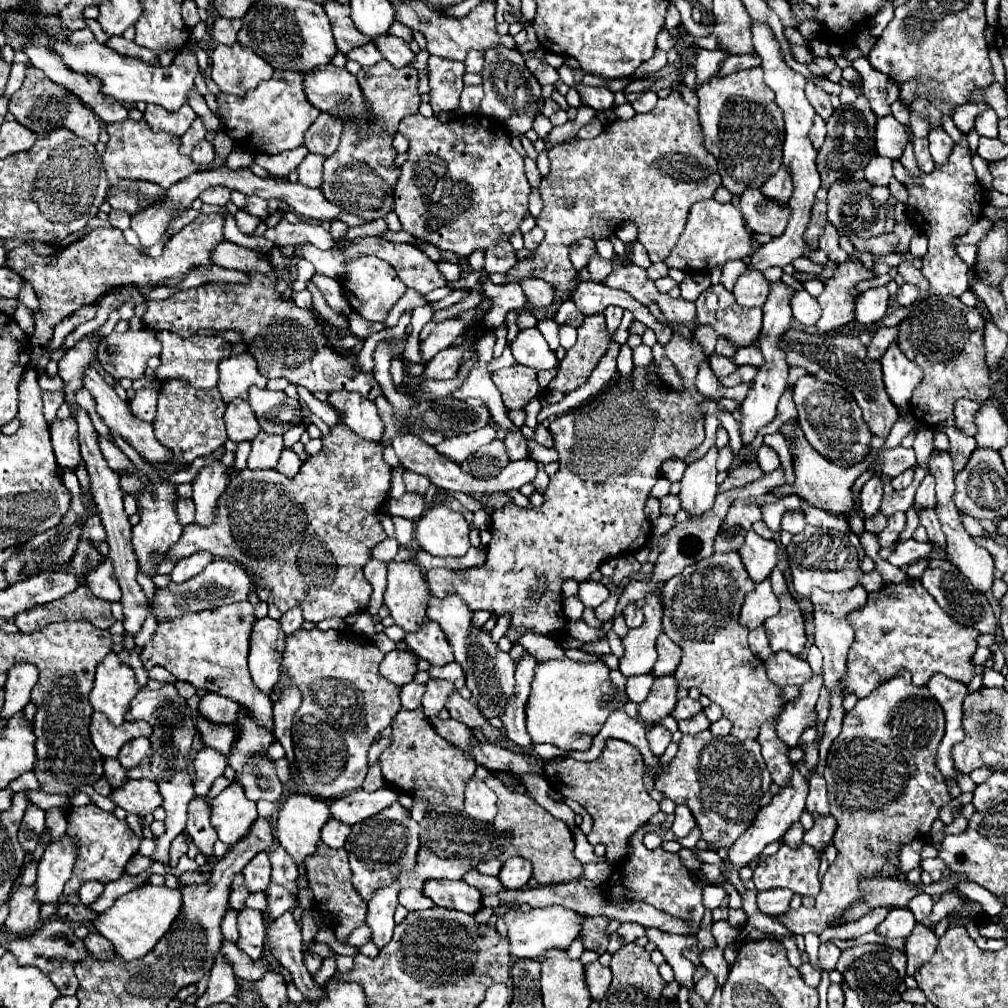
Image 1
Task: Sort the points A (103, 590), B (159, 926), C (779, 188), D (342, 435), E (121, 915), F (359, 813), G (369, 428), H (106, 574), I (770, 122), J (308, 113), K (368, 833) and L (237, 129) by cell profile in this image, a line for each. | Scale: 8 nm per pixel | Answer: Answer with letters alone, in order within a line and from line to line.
A H
B E
C
D
F
G
I
J L
K

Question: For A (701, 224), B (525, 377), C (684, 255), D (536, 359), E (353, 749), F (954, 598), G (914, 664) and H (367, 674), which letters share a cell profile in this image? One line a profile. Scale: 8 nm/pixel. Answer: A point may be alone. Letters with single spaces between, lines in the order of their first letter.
A C
B
D
E H
F
G

